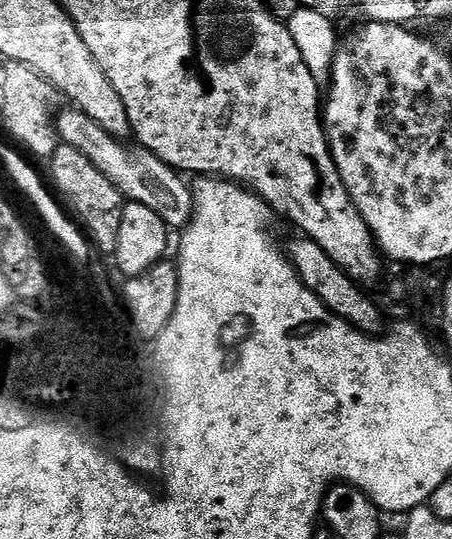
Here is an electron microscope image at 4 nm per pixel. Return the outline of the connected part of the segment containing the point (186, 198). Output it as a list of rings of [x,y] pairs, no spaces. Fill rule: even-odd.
[[[75,108],[67,109],[60,115],[57,113],[54,118],[54,127],[59,141],[70,148],[78,148],[78,152],[82,152],[82,156],[86,156],[90,160],[90,164],[94,164],[94,168],[98,168],[98,172],[102,172],[102,176],[106,176],[106,180],[110,180],[110,184],[119,188],[127,201],[146,204],[146,208],[150,208],[150,212],[158,212],[160,219],[168,225],[169,231],[183,231],[192,220],[192,186],[183,182],[185,179],[182,177],[181,171],[166,165],[161,158],[154,156],[154,152],[145,150],[139,144],[129,144],[127,141],[110,136],[110,132],[106,132],[98,124],[94,124],[94,120],[90,120],[90,116],[86,116],[82,111]]]

